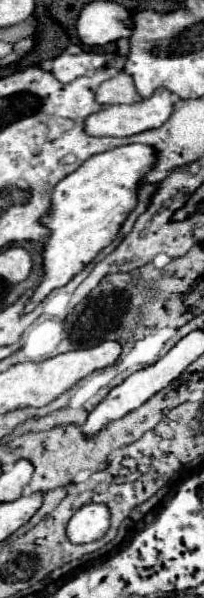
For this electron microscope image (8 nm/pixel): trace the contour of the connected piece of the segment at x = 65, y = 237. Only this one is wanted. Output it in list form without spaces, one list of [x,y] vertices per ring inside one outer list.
[[[127,144],[127,146],[119,146],[107,152],[99,152],[95,156],[91,156],[89,160],[85,160],[73,174],[65,176],[53,190],[51,196],[51,210],[47,214],[47,218],[43,218],[43,224],[49,226],[51,236],[45,242],[45,252],[43,252],[43,268],[45,268],[45,276],[41,286],[33,292],[29,304],[25,306],[25,310],[33,310],[51,290],[65,286],[75,274],[79,274],[105,246],[109,246],[115,236],[119,234],[125,218],[131,214],[131,210],[137,206],[137,188],[141,186],[141,178],[143,174],[147,174],[151,168],[155,166],[155,148],[147,146],[147,144]]]

